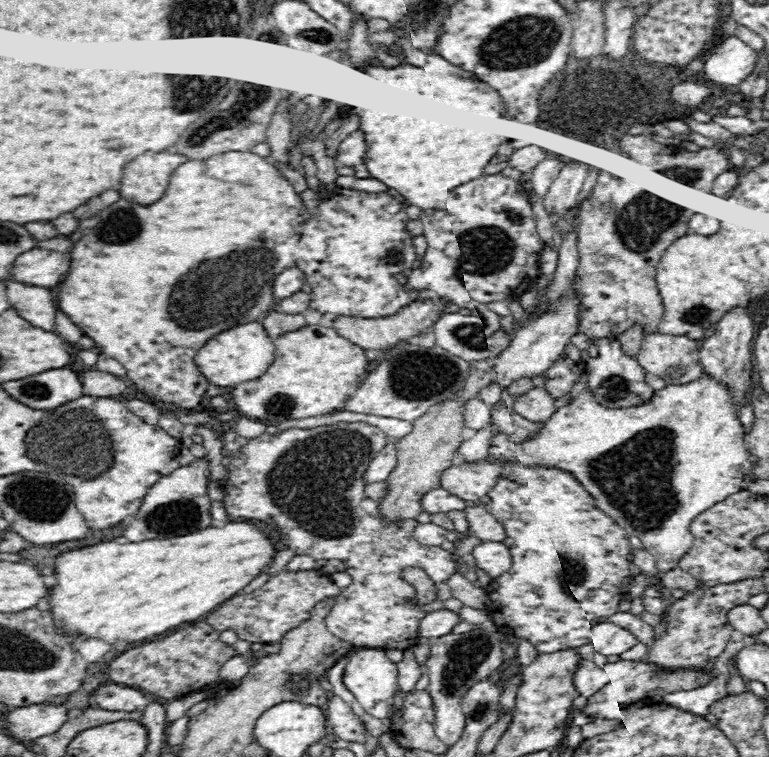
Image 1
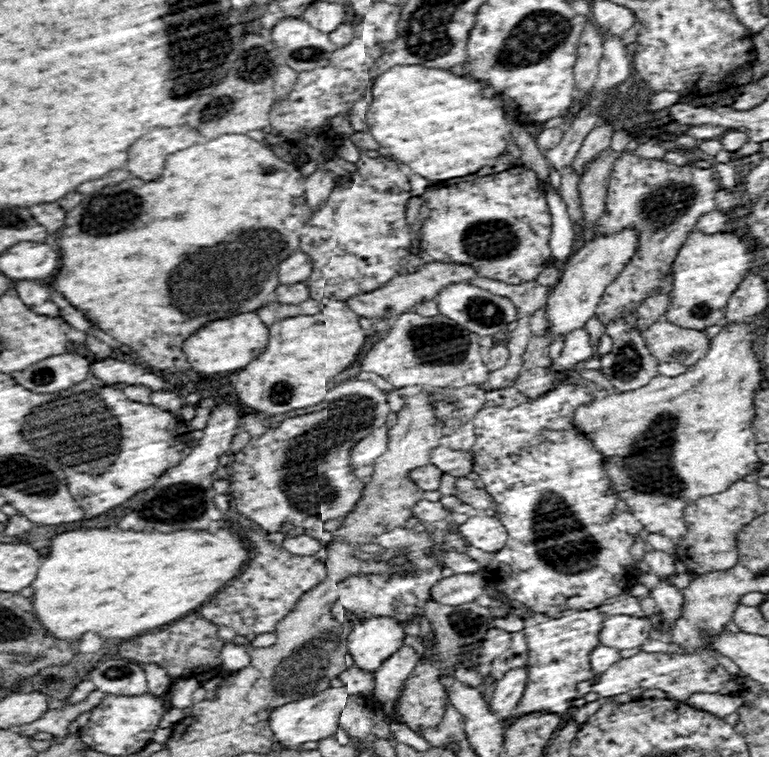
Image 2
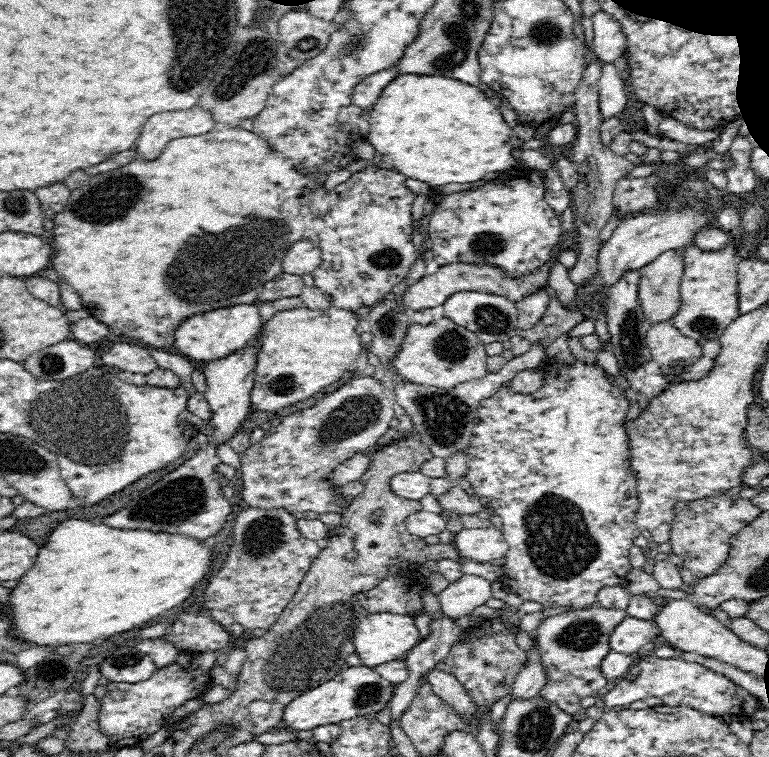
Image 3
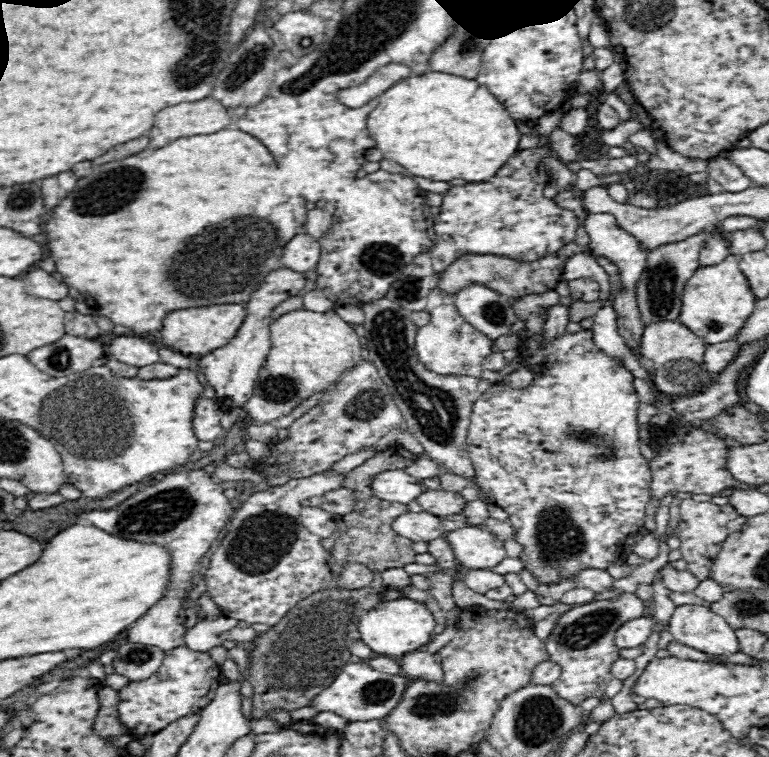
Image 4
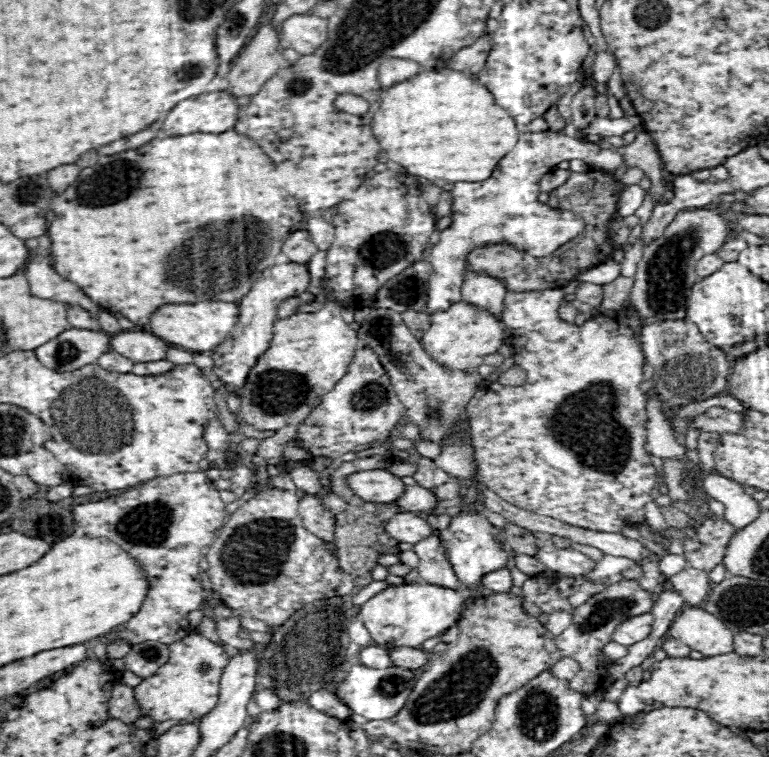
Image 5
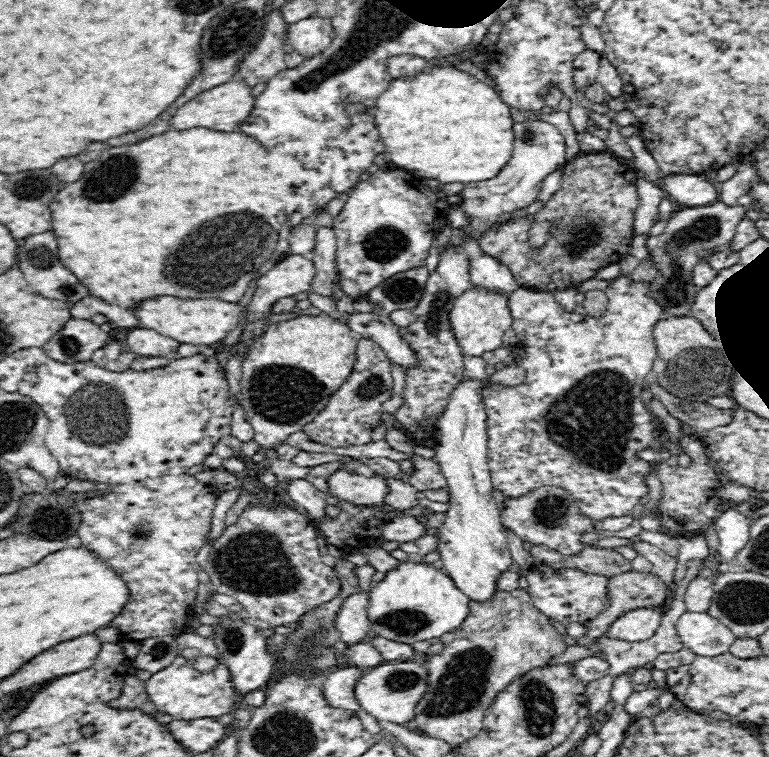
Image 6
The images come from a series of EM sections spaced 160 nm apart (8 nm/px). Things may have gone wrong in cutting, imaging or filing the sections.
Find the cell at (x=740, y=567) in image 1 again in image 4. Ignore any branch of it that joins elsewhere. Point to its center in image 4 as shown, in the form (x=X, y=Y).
(x=704, y=527)

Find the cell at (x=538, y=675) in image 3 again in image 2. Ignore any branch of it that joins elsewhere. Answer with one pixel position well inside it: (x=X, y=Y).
(x=509, y=691)

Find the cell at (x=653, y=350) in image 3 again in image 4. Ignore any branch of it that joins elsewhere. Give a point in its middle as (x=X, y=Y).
(x=679, y=358)

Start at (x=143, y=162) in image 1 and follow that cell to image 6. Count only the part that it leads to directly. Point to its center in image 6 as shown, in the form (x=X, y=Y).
(x=224, y=108)

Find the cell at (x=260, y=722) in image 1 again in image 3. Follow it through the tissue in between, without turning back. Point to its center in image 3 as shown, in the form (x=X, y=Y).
(x=360, y=691)

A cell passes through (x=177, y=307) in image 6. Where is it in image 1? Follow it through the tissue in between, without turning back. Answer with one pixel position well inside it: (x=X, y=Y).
(x=236, y=356)

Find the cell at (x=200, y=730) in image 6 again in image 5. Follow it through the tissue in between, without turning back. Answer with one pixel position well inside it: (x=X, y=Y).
(x=176, y=746)

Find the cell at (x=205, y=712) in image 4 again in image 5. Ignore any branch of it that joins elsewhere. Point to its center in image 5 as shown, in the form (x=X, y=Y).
(x=239, y=682)

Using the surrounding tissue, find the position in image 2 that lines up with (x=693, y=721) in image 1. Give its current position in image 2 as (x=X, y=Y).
(x=697, y=720)

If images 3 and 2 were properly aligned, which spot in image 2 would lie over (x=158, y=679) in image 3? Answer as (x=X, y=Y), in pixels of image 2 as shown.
(x=158, y=687)

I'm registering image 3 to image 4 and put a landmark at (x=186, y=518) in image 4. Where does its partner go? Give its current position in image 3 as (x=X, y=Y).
(x=186, y=518)

